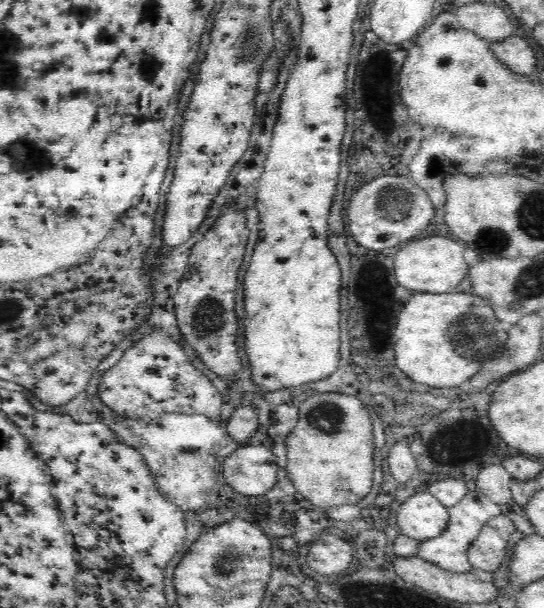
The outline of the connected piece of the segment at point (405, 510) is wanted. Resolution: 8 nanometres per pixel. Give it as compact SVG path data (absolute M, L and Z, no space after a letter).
M429 491L416 494L402 503L396 520L400 533L422 542L438 537L448 526L449 507Z

